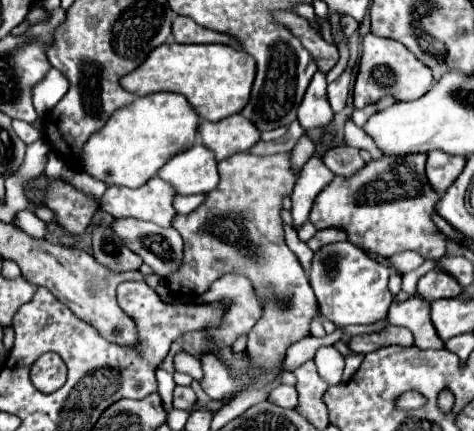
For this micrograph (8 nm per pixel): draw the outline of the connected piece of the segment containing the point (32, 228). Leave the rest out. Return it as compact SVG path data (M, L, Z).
M17 212L17 226L37 240L43 240L47 234L47 224L39 220L33 212Z

